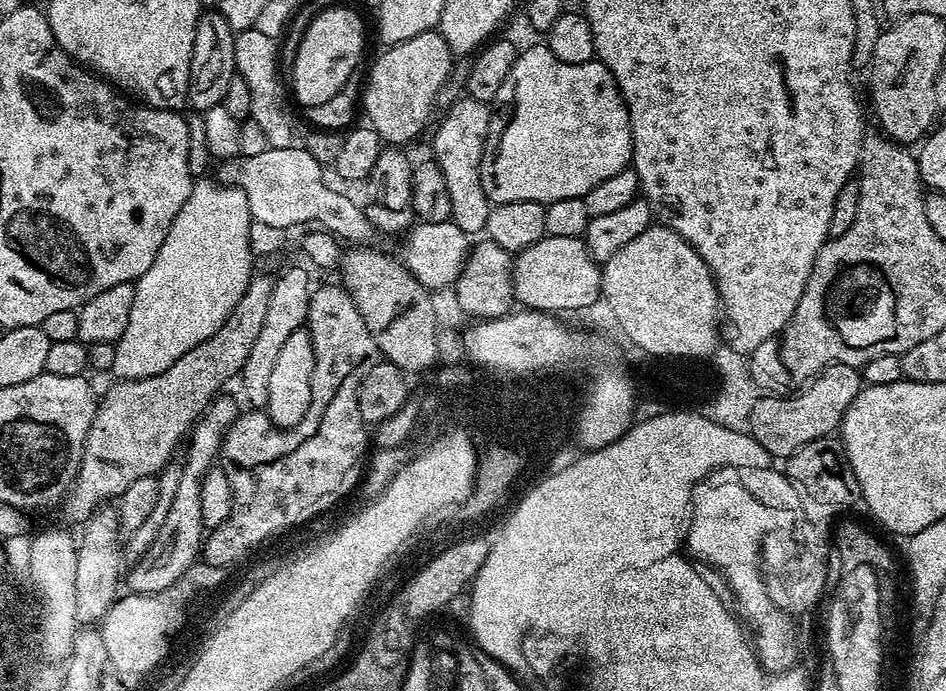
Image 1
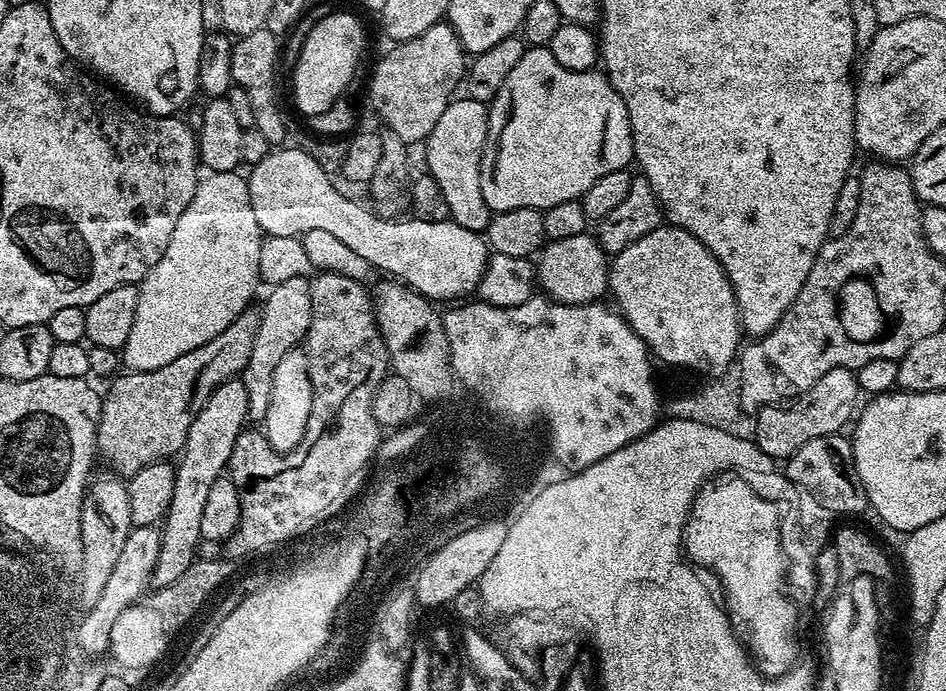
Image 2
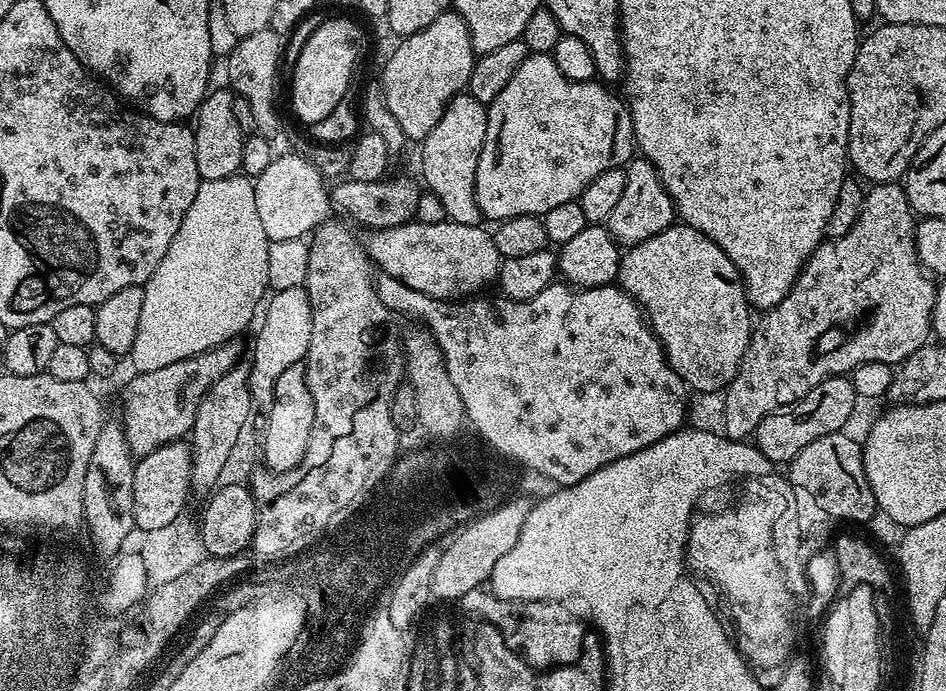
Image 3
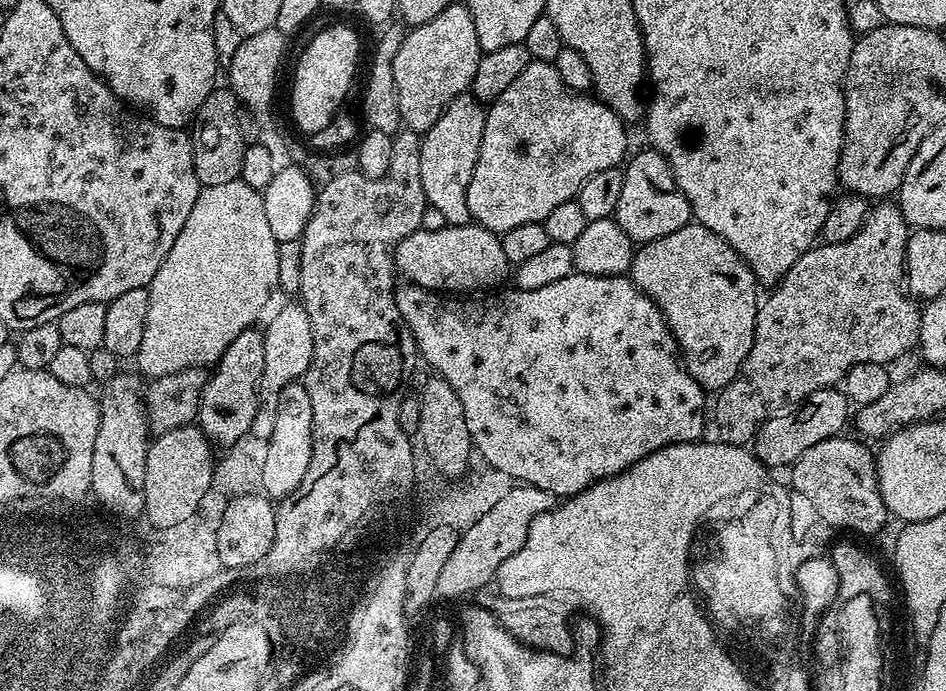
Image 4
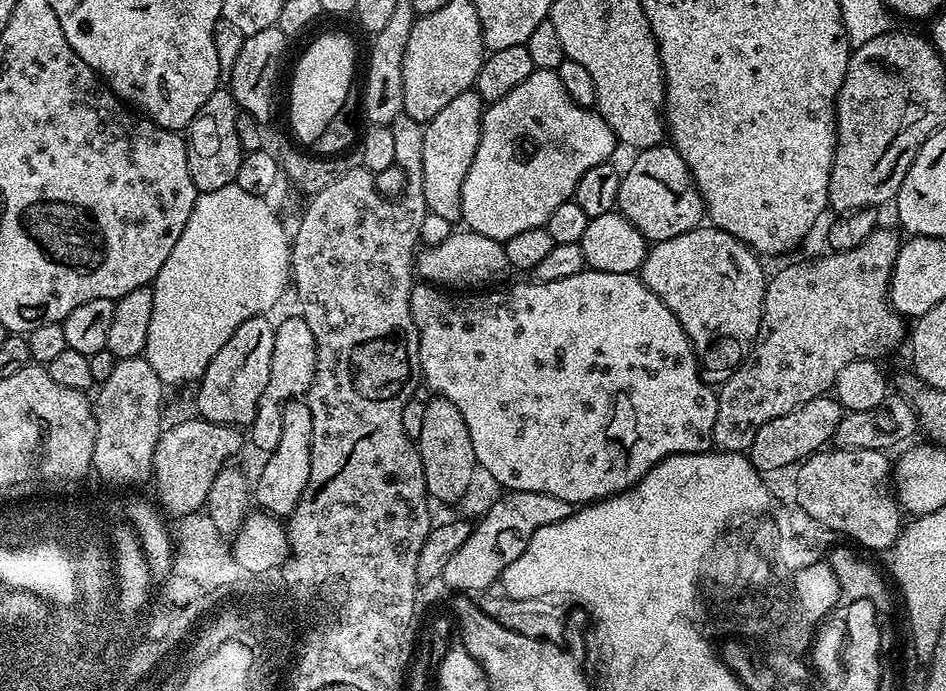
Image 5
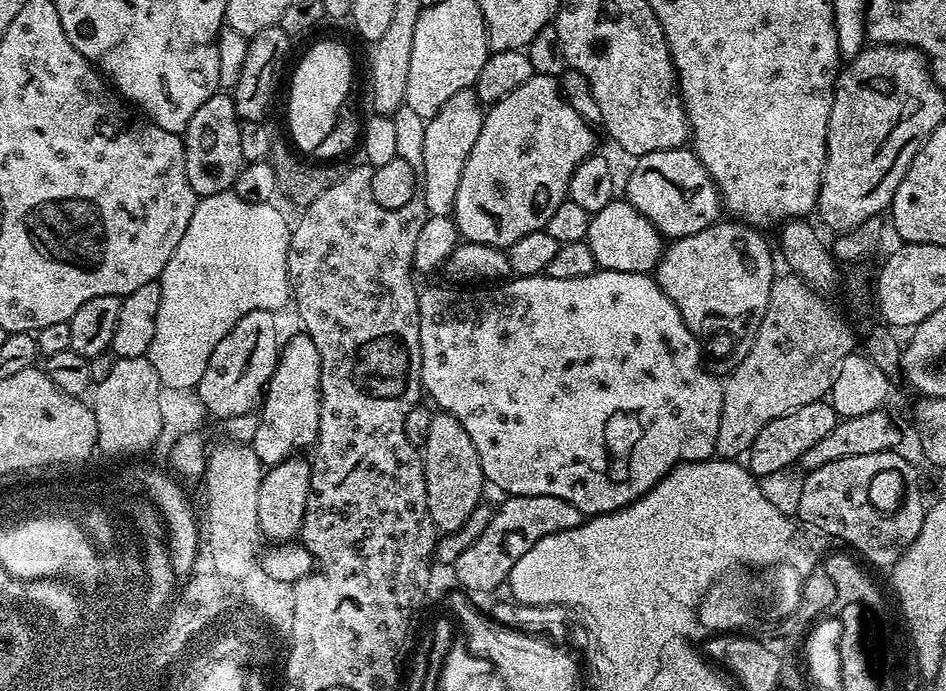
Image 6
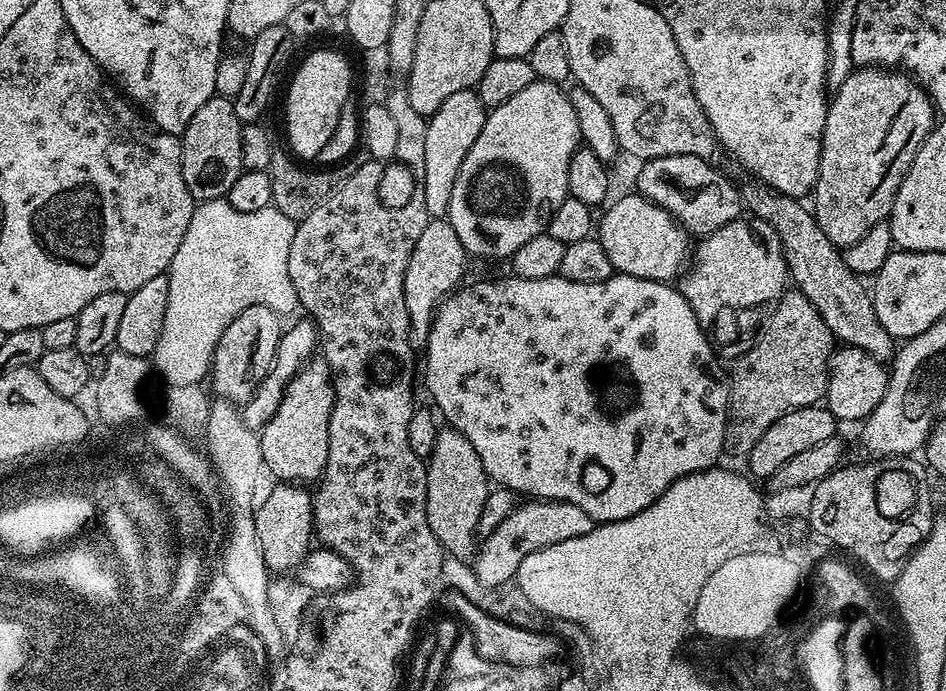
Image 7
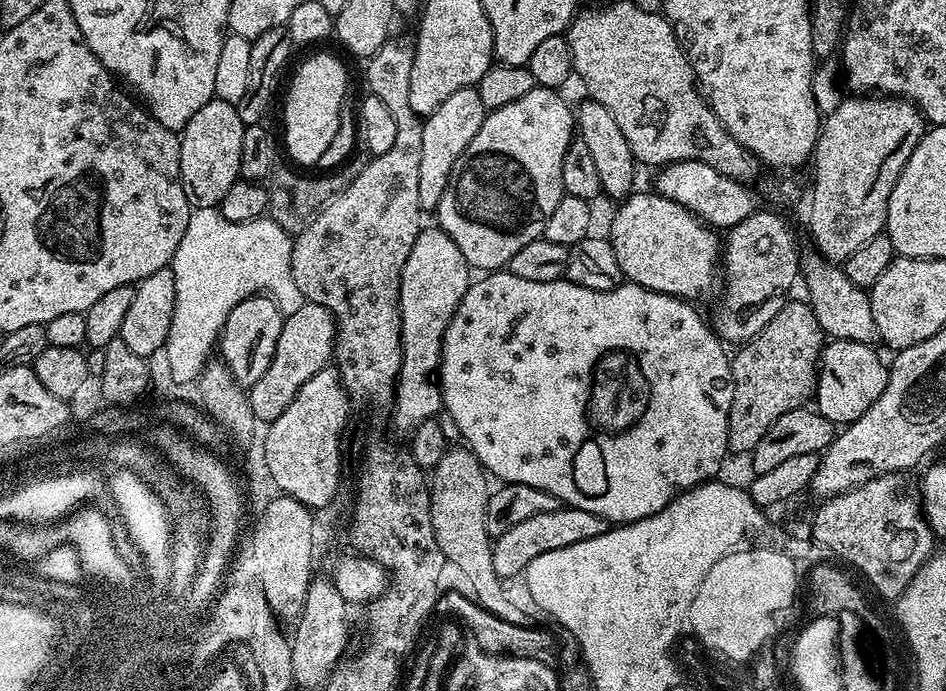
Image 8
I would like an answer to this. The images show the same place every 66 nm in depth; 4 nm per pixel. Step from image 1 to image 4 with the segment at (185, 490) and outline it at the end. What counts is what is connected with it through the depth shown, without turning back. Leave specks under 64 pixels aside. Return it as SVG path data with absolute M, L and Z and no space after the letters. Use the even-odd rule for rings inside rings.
M256 326L247 328L242 330L242 334L238 334L238 338L234 338L234 342L230 342L230 346L226 346L226 350L211 369L202 390L198 426L213 445L227 446L242 435L251 433L258 407L263 349L263 331Z

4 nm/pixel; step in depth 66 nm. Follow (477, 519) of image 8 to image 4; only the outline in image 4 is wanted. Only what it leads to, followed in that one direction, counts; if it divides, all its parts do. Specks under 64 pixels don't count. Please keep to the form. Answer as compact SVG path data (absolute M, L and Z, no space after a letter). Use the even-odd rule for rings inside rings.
M429 375L424 389L418 392L420 397L420 431L418 444L424 447L433 469L444 478L459 478L468 469L468 459L473 456L474 445L472 435L466 426L466 414L462 410L462 402L458 402L458 394L440 375Z

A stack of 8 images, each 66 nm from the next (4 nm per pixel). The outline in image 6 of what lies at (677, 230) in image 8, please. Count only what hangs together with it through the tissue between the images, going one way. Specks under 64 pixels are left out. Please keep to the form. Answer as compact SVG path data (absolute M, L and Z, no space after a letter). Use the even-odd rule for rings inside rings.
M627 198L612 199L603 210L591 213L591 218L587 241L597 269L646 273L655 269L662 251L660 231L642 214L638 214Z

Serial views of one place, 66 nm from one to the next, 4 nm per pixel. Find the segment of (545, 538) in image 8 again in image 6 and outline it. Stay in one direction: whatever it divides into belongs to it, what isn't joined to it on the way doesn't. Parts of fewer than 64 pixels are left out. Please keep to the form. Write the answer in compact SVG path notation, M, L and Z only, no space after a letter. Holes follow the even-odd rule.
M508 496L501 508L497 507L490 518L490 526L478 534L478 538L456 560L456 580L465 593L494 590L499 583L507 581L514 562L533 548L542 538L562 530L574 530L586 517L566 498L553 496Z

